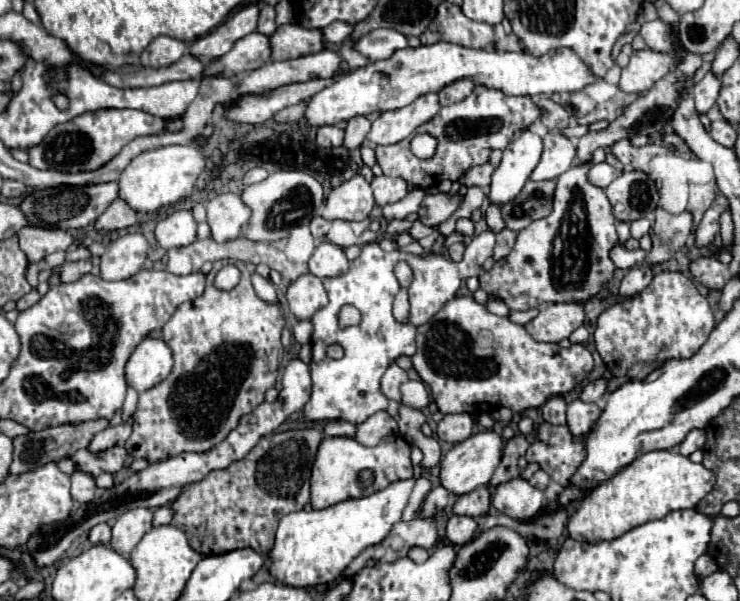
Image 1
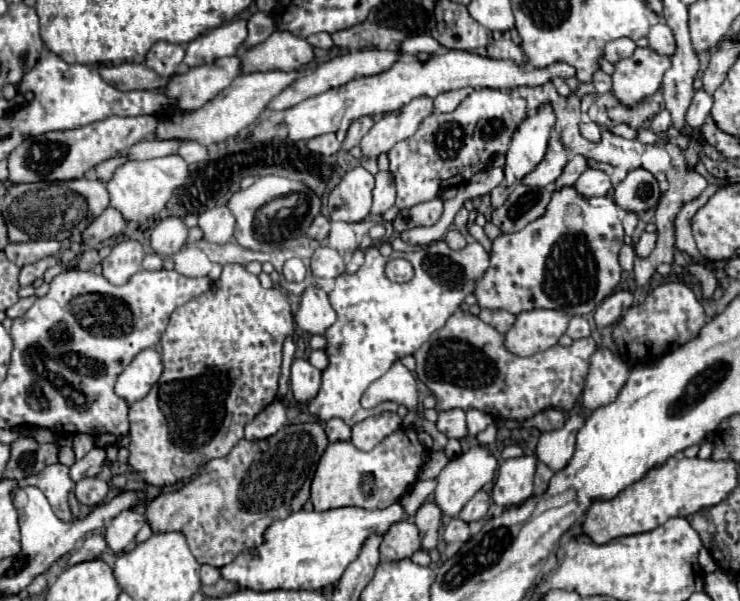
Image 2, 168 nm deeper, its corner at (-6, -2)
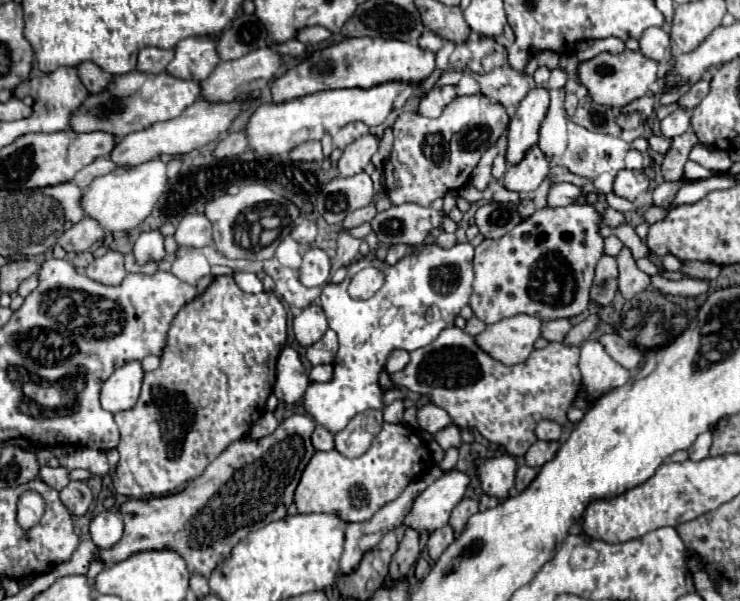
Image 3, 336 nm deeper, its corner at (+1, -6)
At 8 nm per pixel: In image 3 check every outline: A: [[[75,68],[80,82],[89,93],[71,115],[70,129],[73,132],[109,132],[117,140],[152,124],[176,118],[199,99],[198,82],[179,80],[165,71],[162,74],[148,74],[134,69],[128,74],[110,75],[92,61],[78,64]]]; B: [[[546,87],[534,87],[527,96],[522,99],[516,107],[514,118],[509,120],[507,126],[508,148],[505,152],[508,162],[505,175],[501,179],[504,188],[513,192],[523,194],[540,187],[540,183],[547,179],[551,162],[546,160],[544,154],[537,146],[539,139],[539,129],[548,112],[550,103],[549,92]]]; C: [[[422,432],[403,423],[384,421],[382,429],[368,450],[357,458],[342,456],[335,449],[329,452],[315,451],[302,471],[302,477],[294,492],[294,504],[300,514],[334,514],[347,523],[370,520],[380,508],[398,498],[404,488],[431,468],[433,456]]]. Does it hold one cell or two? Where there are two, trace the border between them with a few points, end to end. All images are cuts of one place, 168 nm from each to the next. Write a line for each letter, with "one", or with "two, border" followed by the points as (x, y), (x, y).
A: two, border (113, 75), (101, 91), (89, 93)
B: two, border (536, 145), (533, 144), (517, 163), (509, 165)
C: one

